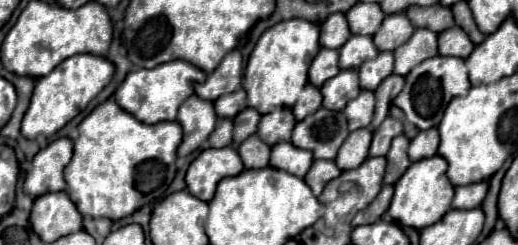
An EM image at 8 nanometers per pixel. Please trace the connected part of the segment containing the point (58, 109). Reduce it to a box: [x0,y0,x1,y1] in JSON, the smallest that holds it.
[21,53,115,139]

